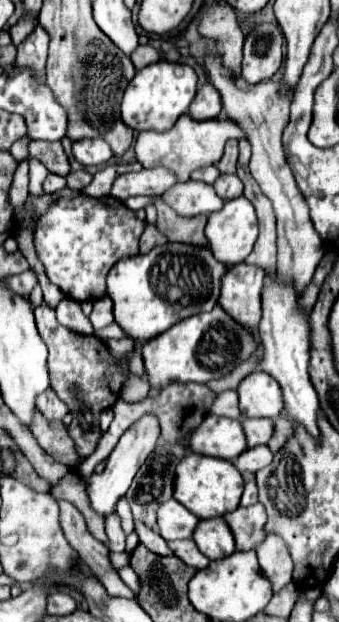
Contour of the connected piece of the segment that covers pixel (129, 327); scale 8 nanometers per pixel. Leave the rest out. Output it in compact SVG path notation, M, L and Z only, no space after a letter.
M166 243L146 255L120 259L108 273L108 297L114 301L116 323L134 341L148 341L174 323L210 311L218 303L220 281L228 267L220 263L210 247L188 243Z

